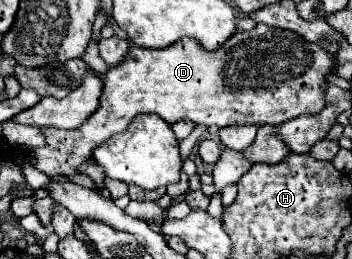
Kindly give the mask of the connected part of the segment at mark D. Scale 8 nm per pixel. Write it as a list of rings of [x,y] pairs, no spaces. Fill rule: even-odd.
[[[257,24],[249,32],[235,32],[223,46],[217,50],[203,50],[199,42],[191,38],[183,38],[163,50],[149,50],[131,46],[127,52],[127,58],[119,62],[119,66],[111,66],[103,78],[103,94],[99,98],[99,110],[83,122],[83,126],[75,130],[59,130],[59,128],[41,128],[45,136],[45,146],[41,148],[23,148],[25,156],[35,158],[35,166],[45,172],[47,176],[75,176],[77,168],[91,158],[91,152],[95,146],[103,144],[111,134],[121,132],[127,128],[129,120],[137,114],[157,114],[167,124],[179,122],[179,120],[191,120],[197,126],[217,126],[225,128],[231,124],[283,124],[287,120],[293,120],[303,114],[315,114],[325,106],[323,100],[323,84],[325,74],[331,72],[331,66],[335,62],[333,52],[323,50],[317,44],[307,42],[295,32],[271,28],[265,24]]]

